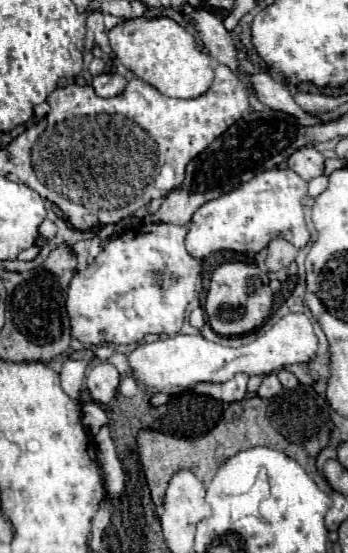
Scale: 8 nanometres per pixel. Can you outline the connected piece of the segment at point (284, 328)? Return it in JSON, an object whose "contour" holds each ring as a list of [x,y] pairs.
{"contour":[[[286,314],[264,336],[240,348],[220,346],[206,340],[202,334],[176,334],[152,344],[138,344],[128,354],[128,368],[140,384],[156,392],[174,394],[184,388],[192,388],[198,382],[226,382],[236,372],[244,372],[248,376],[278,372],[290,364],[312,360],[316,356],[316,348],[318,338],[312,330],[310,320],[304,314]]]}

